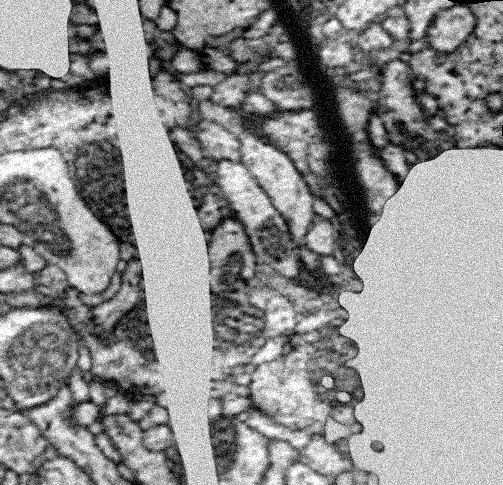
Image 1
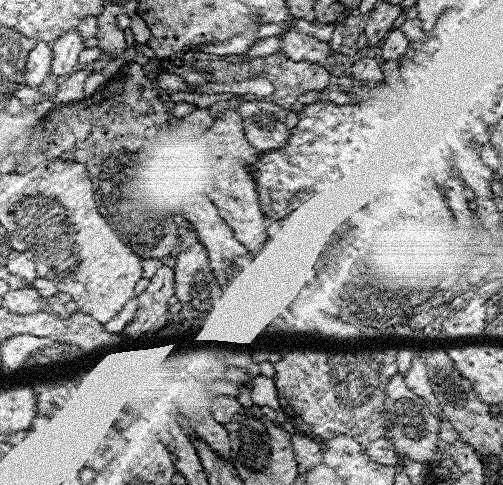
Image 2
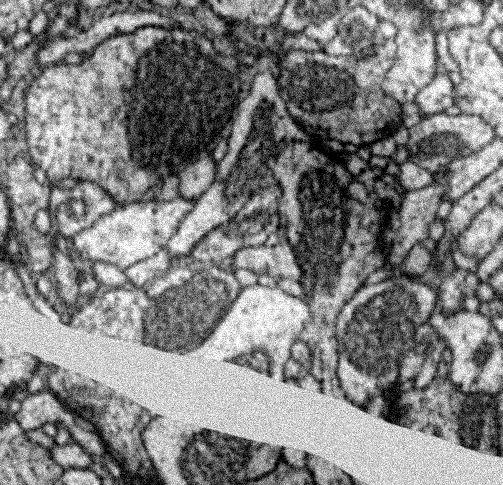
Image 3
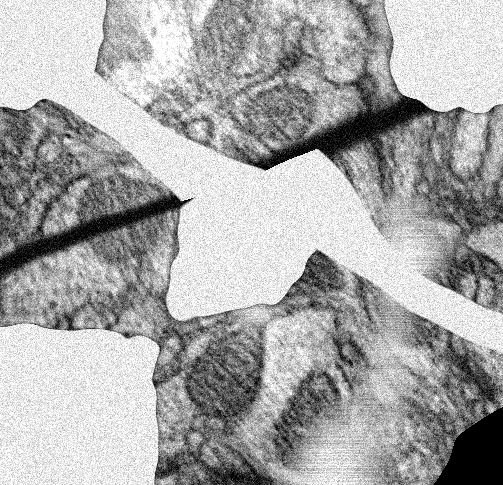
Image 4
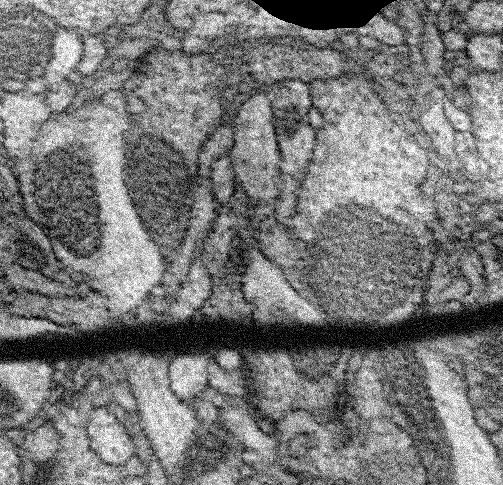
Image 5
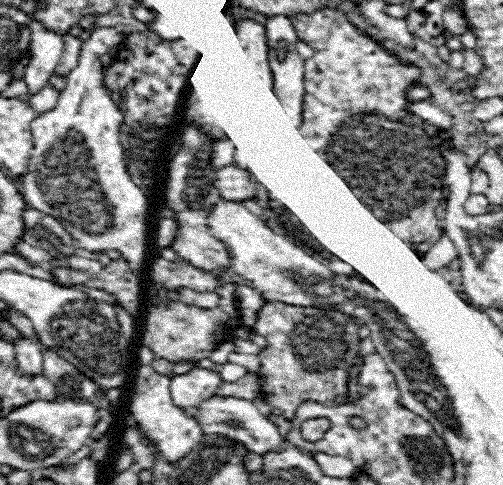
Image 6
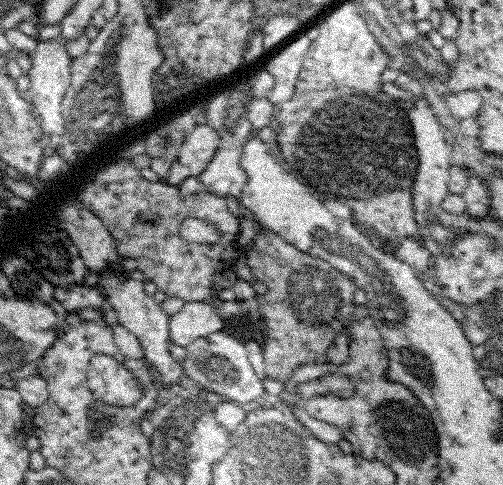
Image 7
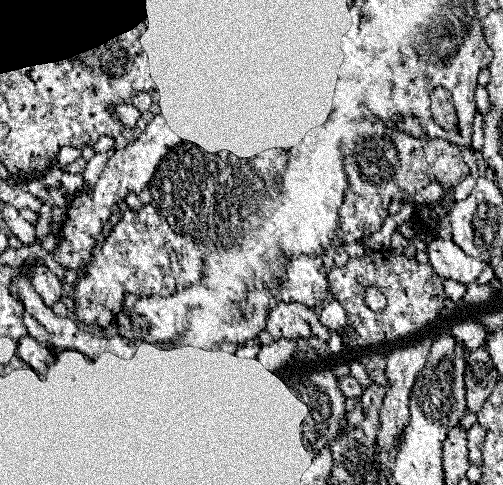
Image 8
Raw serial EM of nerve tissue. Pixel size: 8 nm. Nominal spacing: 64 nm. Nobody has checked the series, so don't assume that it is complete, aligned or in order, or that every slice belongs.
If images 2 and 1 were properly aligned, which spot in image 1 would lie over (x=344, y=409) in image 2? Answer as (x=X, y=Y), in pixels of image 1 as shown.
(x=322, y=406)

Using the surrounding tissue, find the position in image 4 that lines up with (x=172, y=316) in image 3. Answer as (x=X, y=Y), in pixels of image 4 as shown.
(x=216, y=382)

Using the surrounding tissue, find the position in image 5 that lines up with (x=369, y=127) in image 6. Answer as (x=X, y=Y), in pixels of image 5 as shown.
(x=361, y=221)

